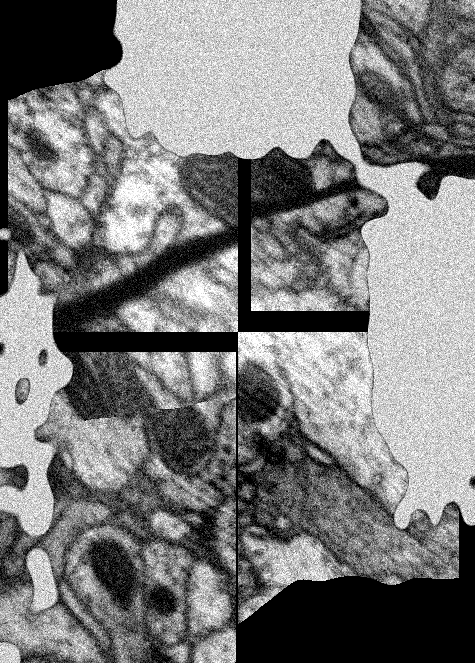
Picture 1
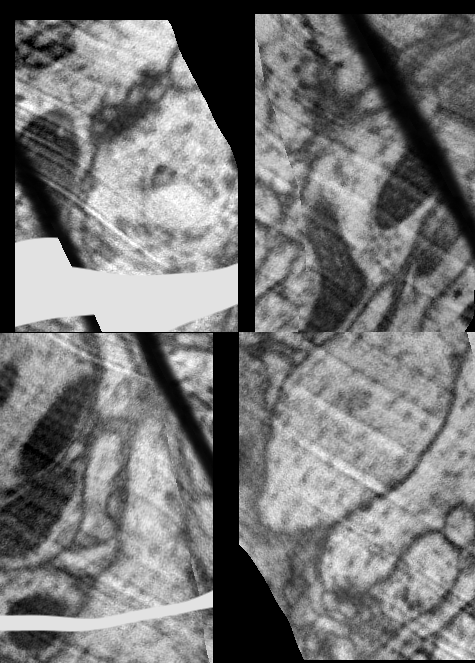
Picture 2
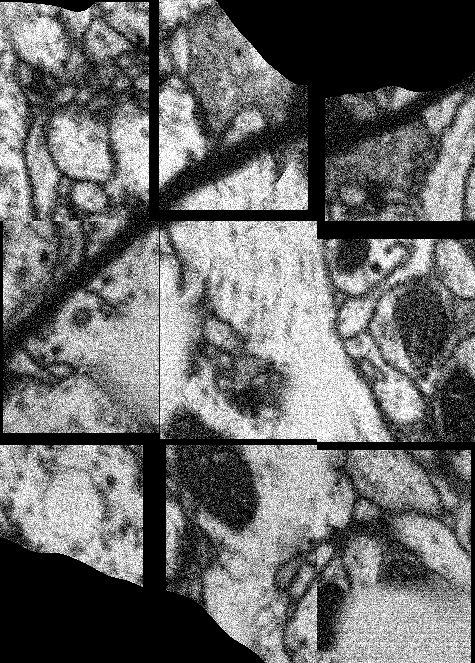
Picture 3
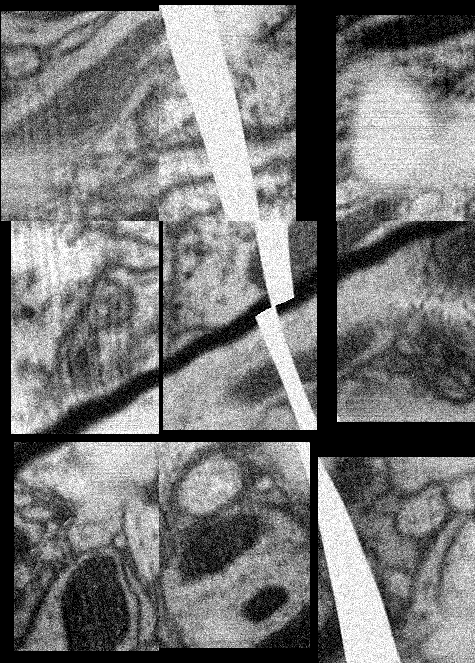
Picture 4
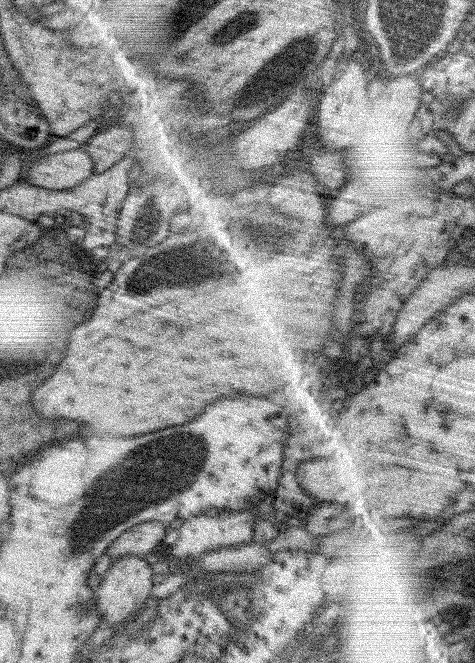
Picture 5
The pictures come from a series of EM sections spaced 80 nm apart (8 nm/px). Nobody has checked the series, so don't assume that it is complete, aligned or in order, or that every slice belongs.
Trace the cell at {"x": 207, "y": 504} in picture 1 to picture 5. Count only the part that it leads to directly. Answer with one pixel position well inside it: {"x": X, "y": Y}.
{"x": 107, "y": 148}

